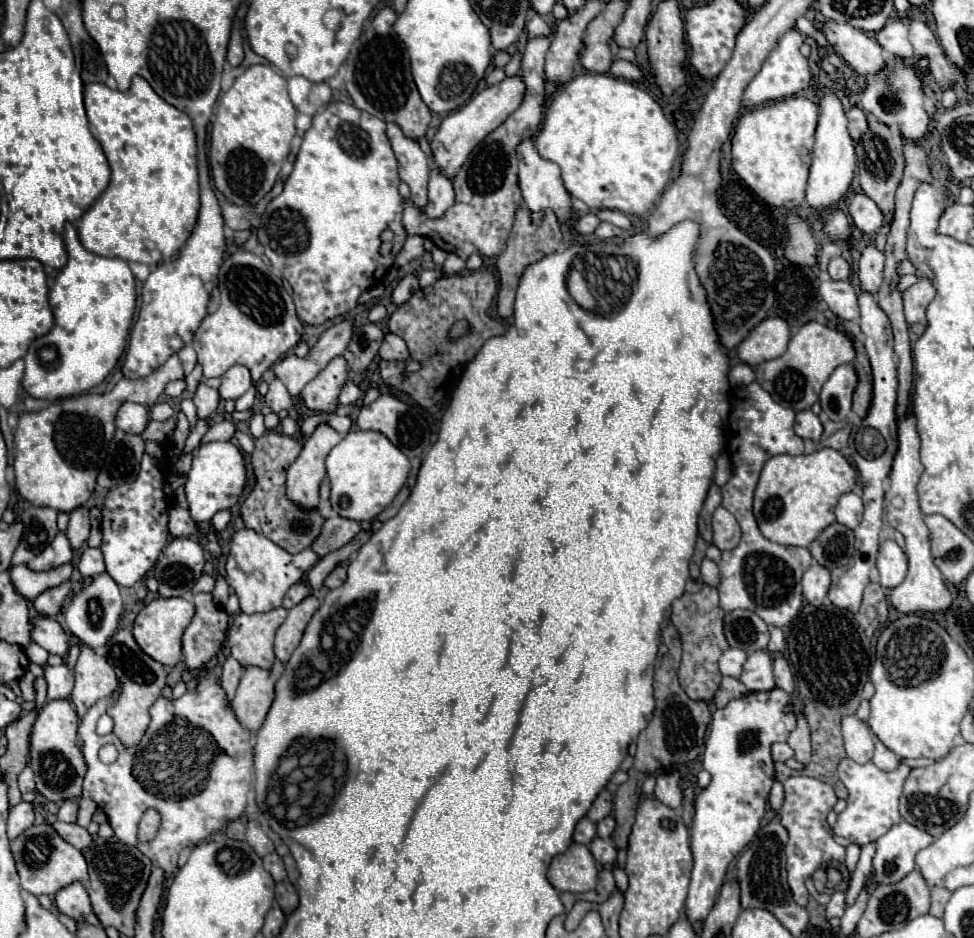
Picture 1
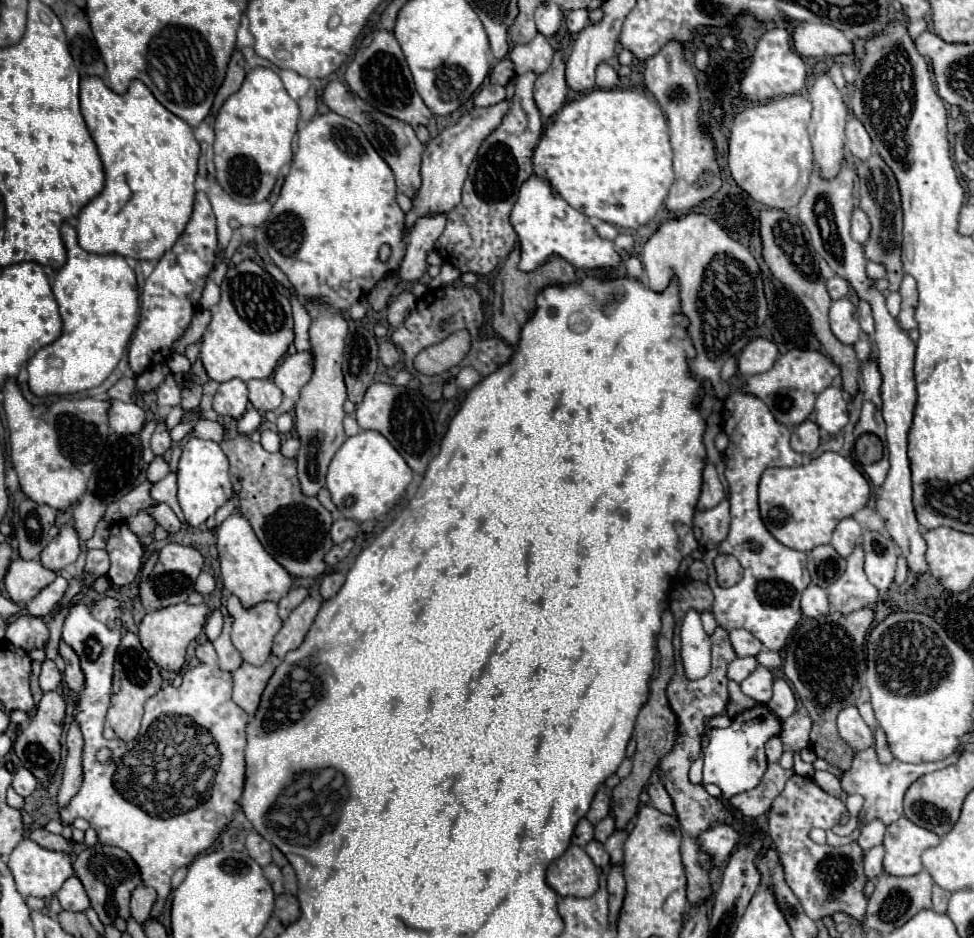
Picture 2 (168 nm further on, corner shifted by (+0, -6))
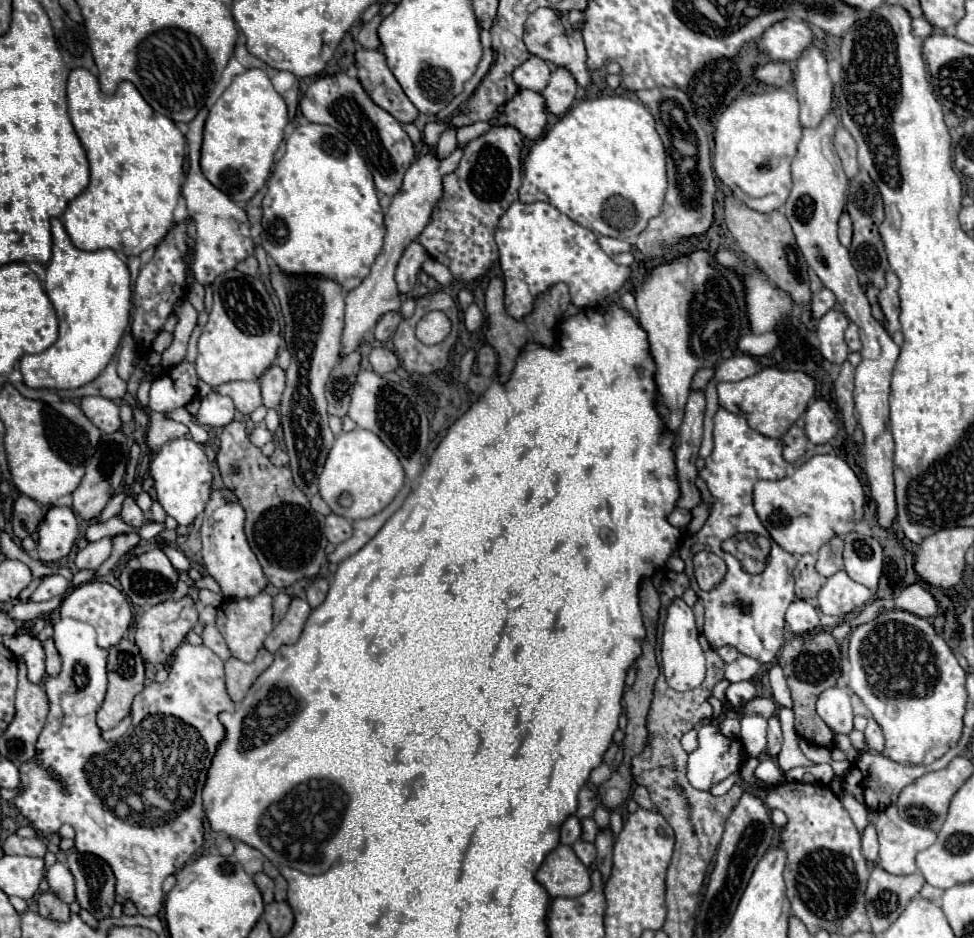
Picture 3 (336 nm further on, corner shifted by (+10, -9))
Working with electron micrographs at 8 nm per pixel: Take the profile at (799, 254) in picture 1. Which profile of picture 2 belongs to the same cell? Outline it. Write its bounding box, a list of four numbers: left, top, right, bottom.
[759,209,859,397]

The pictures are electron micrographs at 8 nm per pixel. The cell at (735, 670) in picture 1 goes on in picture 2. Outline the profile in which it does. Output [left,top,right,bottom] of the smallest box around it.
[727,657,757,683]

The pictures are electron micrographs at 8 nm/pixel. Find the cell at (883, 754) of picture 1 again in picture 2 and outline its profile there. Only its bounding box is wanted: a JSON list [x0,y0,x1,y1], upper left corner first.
[875,727,893,763]

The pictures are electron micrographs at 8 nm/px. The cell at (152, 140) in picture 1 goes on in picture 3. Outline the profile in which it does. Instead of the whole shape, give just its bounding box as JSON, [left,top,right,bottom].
[63,70,185,256]

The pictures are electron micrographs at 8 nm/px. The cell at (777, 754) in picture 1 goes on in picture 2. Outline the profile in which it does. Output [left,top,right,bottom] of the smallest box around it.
[765,737,783,761]

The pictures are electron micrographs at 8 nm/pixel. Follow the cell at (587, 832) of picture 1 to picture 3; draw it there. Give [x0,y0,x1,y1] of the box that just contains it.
[561,816,581,844]

